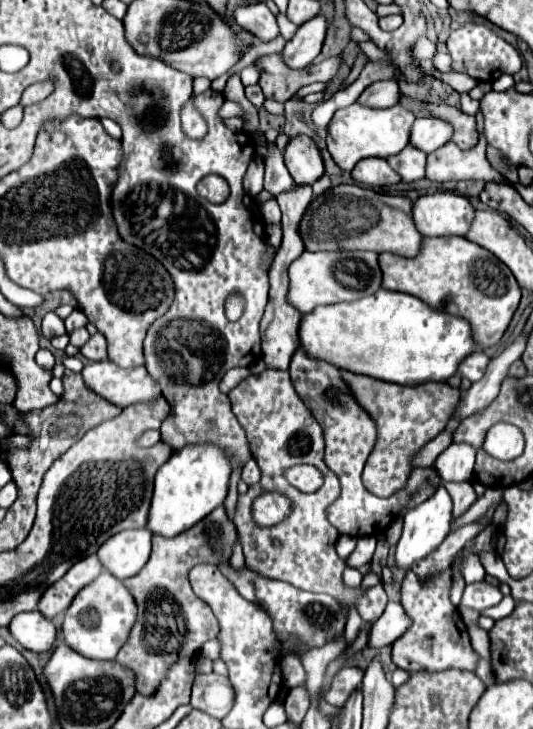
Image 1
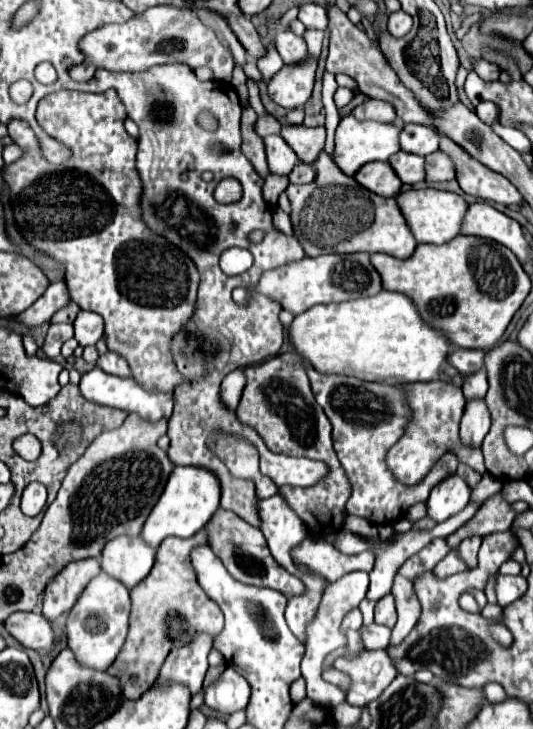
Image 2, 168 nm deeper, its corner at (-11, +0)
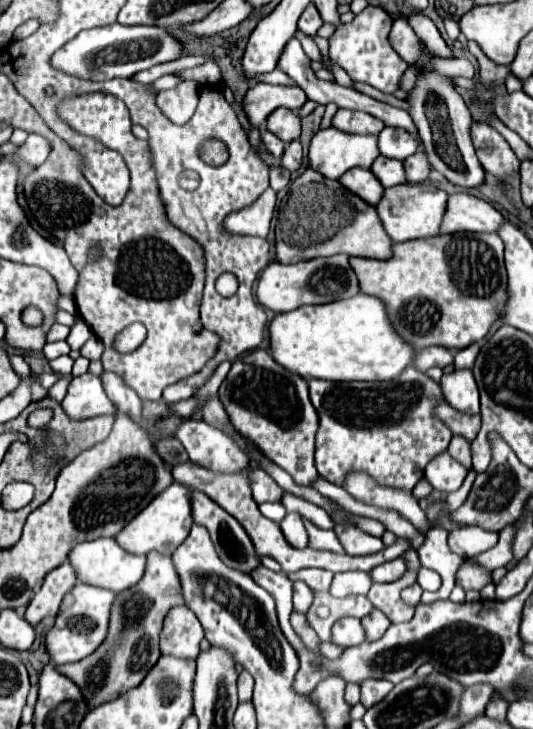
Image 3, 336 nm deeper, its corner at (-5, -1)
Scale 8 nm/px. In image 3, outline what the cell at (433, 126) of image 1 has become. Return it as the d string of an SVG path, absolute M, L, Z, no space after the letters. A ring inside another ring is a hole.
M386 126L378 134L378 148L380 148L380 154L386 156L386 158L404 160L410 154L414 154L414 152L420 150L420 142L408 130Z

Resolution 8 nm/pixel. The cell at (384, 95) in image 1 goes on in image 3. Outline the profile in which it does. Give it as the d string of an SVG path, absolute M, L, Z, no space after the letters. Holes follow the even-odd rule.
M344 108L336 112L336 116L332 118L332 126L352 134L380 134L380 130L384 128L384 124L378 118L372 118L372 114Z

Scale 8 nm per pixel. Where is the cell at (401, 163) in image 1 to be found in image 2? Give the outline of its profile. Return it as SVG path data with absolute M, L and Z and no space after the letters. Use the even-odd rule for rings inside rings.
M398 151L388 159L388 163L392 165L394 173L400 177L402 183L414 185L424 181L424 157Z

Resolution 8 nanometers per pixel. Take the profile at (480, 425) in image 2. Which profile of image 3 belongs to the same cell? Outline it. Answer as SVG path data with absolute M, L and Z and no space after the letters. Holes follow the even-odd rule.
M454 370L452 374L444 374L440 386L442 386L446 402L452 408L468 416L480 414L478 388L470 370Z

